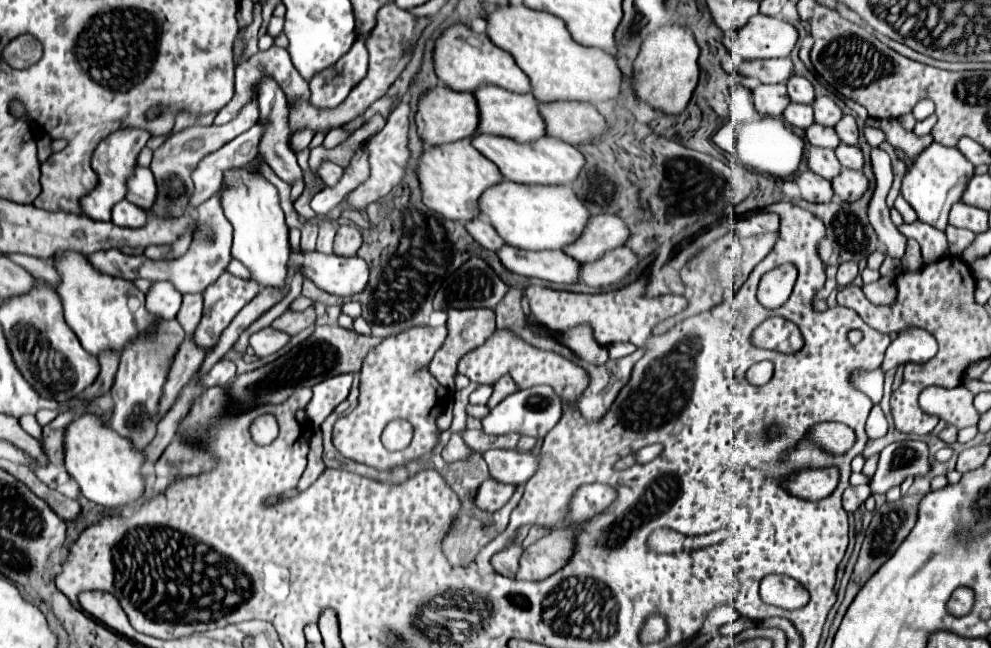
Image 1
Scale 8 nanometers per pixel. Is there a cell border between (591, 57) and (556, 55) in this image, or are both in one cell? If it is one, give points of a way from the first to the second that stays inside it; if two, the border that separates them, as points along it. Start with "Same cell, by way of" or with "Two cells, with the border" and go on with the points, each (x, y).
Same cell, by way of (573, 57)

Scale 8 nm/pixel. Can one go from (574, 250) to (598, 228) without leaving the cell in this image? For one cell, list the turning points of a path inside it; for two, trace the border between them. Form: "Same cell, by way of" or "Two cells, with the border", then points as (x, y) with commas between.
Same cell, by way of (593, 247)

